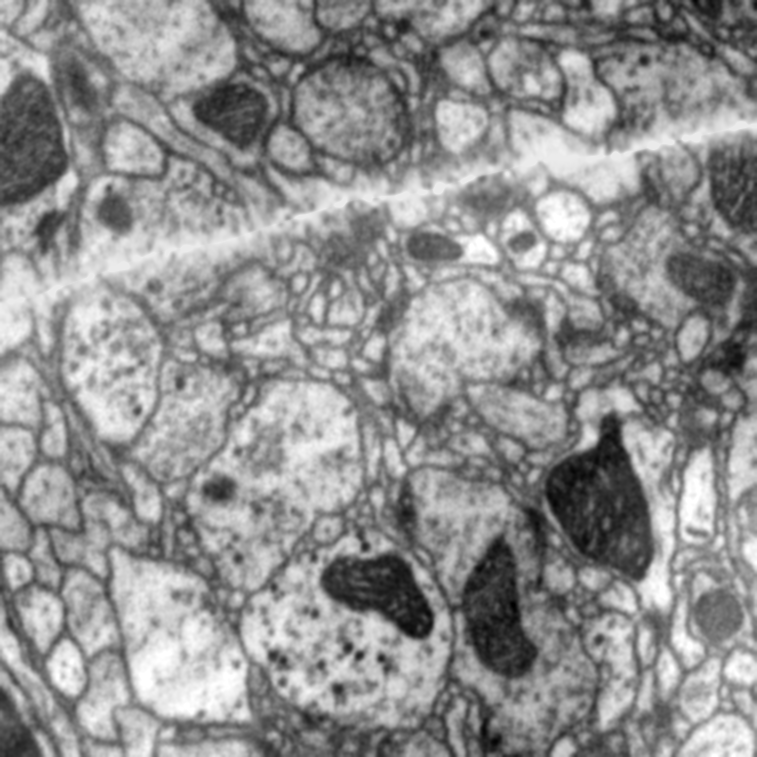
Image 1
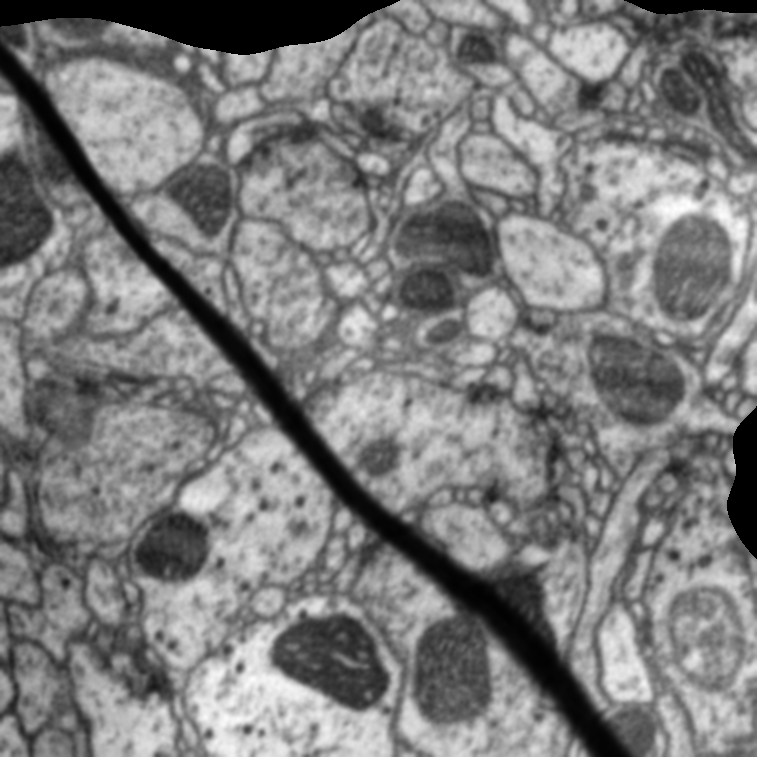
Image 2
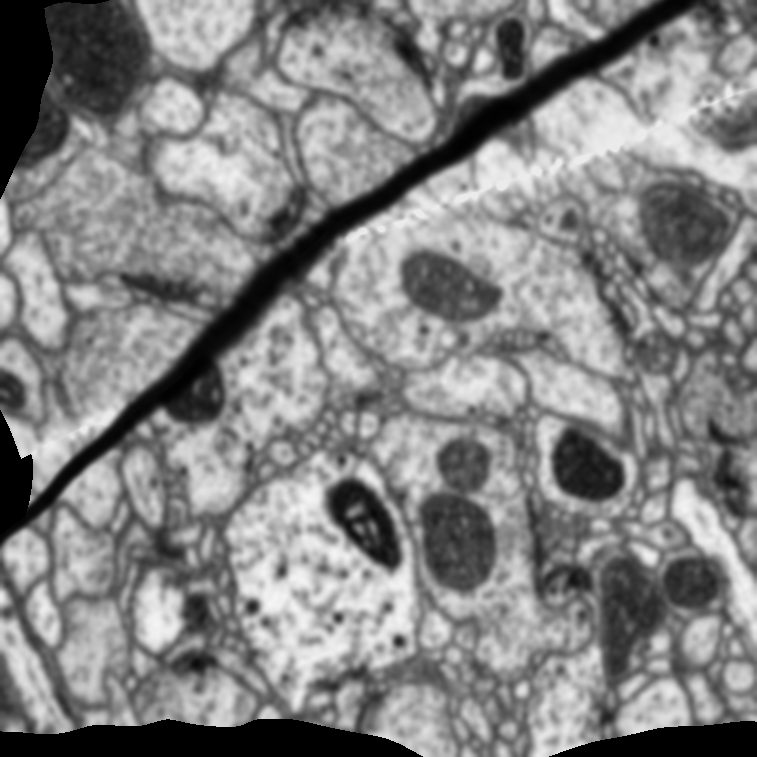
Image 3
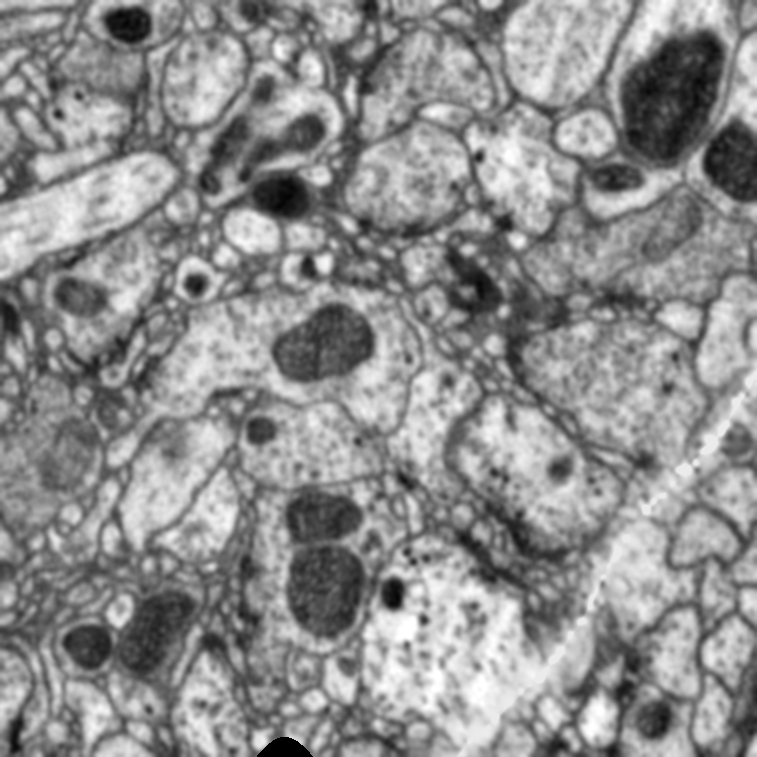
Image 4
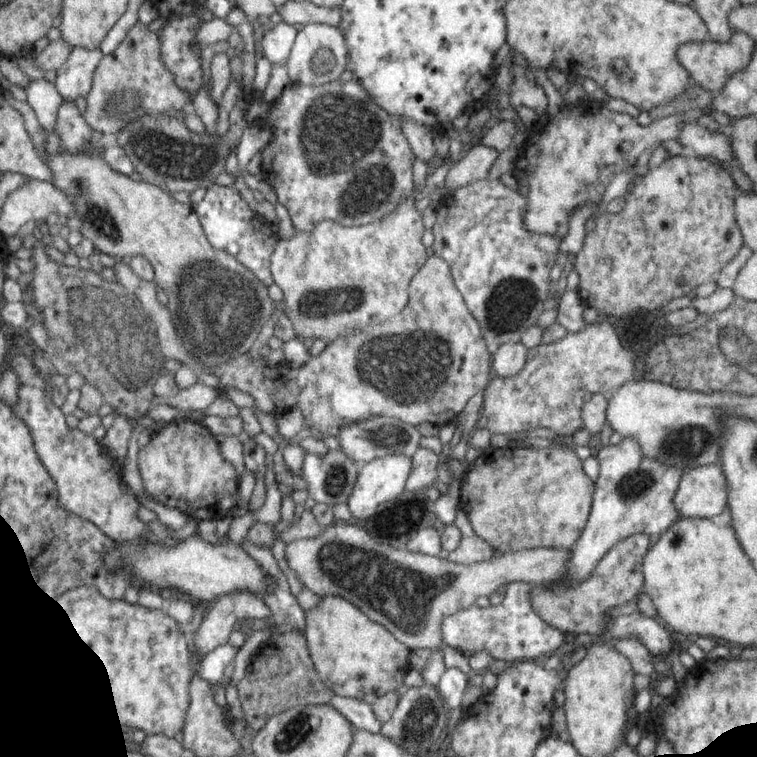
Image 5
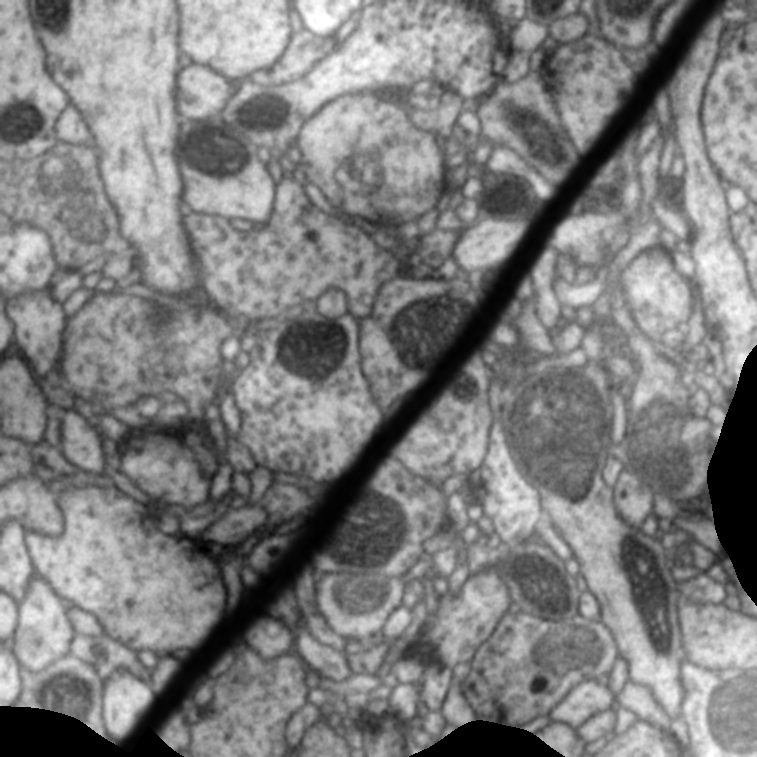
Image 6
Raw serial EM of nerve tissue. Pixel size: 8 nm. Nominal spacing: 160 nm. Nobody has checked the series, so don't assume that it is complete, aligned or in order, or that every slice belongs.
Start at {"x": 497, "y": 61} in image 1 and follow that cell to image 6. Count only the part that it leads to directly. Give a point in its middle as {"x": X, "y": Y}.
{"x": 601, "y": 106}

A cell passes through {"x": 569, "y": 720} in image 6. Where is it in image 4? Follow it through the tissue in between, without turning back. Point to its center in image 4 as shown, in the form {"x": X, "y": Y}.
{"x": 91, "y": 708}

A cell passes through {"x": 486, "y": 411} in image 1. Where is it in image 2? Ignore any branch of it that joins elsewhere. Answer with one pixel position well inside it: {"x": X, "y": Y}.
{"x": 472, "y": 547}

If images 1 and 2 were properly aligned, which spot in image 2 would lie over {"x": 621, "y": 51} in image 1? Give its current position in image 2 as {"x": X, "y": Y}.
{"x": 586, "y": 139}

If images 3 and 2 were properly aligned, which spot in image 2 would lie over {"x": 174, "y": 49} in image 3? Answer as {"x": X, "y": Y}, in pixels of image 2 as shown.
{"x": 126, "y": 186}

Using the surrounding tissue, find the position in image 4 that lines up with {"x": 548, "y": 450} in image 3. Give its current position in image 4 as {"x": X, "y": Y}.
{"x": 229, "y": 504}

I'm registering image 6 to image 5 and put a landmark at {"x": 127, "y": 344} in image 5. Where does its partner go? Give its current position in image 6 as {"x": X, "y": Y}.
{"x": 648, "y": 426}

